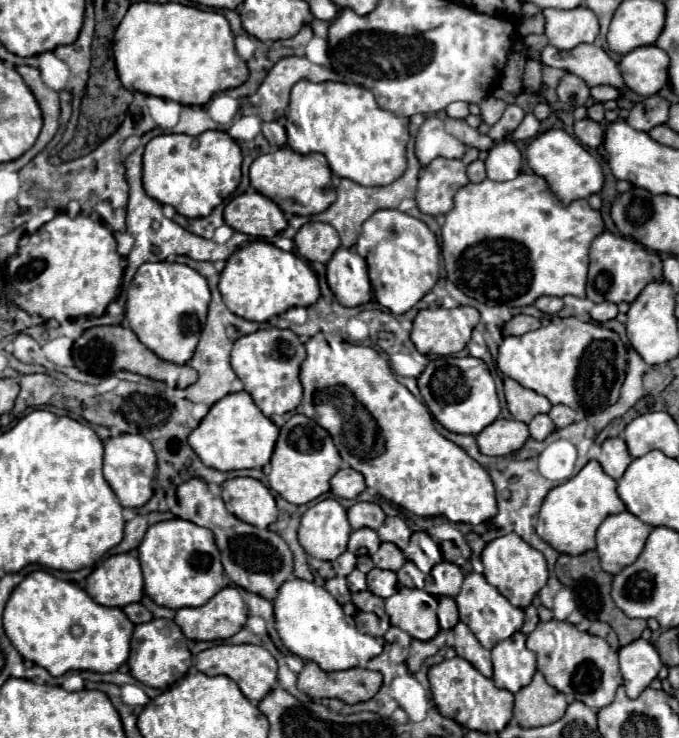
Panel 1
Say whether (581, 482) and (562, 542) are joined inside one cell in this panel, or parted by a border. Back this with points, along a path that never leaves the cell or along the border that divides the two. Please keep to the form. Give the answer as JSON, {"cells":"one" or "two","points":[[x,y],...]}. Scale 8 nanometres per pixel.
{"cells":"one","points":[[553,526]]}

